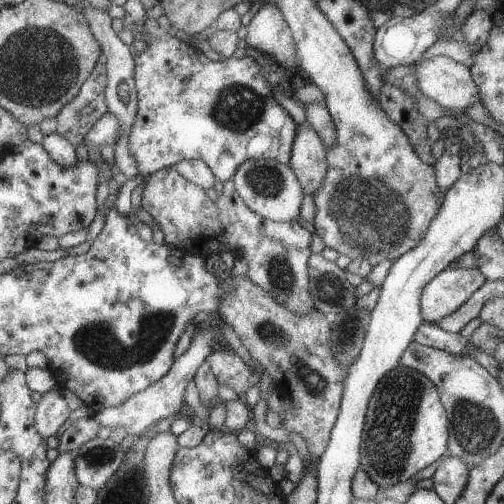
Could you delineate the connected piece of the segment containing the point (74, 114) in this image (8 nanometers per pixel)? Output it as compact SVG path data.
M98 63L82 84L80 92L55 116L57 133L65 136L75 147L85 142L91 126L109 111L105 90L107 66Z

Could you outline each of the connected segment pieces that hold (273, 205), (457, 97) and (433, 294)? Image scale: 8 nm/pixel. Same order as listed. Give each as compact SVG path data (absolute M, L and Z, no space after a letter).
M248 159L238 167L233 181L246 206L260 216L278 222L299 218L305 192L290 165L274 159Z
M436 55L425 61L420 58L416 64L415 75L420 90L440 106L448 108L448 110L465 112L468 106L481 103L481 90L473 79L471 67L456 62L452 57L446 55Z
M450 267L437 274L421 296L421 311L429 323L439 321L460 308L487 278L477 268Z

